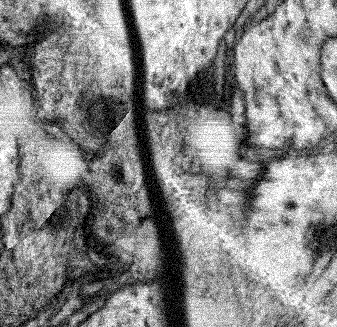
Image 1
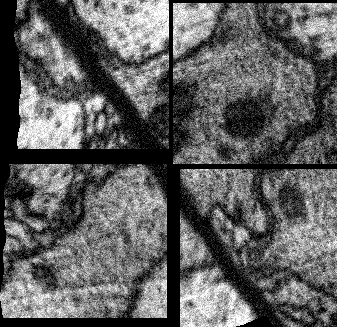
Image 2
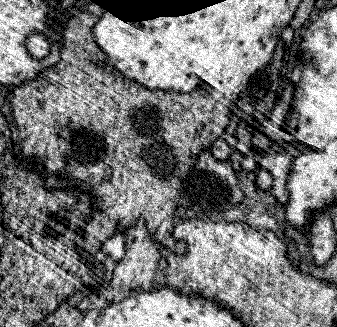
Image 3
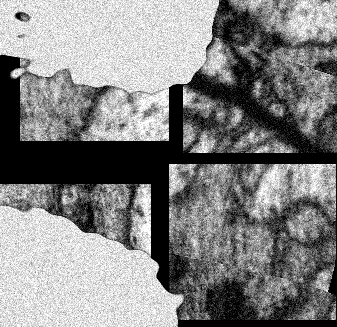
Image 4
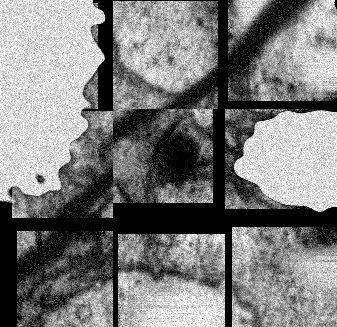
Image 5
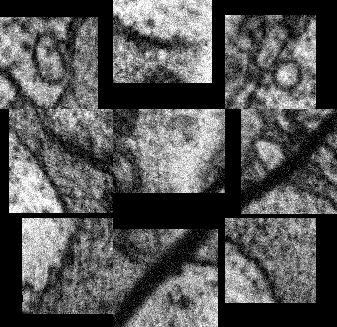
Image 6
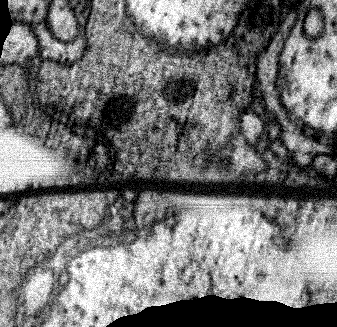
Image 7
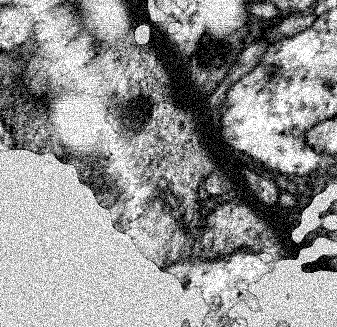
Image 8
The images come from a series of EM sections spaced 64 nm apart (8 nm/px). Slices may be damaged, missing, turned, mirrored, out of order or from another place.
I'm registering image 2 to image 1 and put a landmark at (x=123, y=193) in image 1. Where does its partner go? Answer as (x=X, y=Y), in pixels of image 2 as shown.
(x=230, y=174)

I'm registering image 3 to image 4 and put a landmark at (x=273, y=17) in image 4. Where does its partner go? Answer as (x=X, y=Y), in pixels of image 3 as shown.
(x=235, y=79)

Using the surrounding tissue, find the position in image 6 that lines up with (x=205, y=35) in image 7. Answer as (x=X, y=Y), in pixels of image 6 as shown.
(x=193, y=28)

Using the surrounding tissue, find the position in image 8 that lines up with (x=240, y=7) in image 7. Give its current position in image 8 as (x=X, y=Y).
(x=189, y=48)

